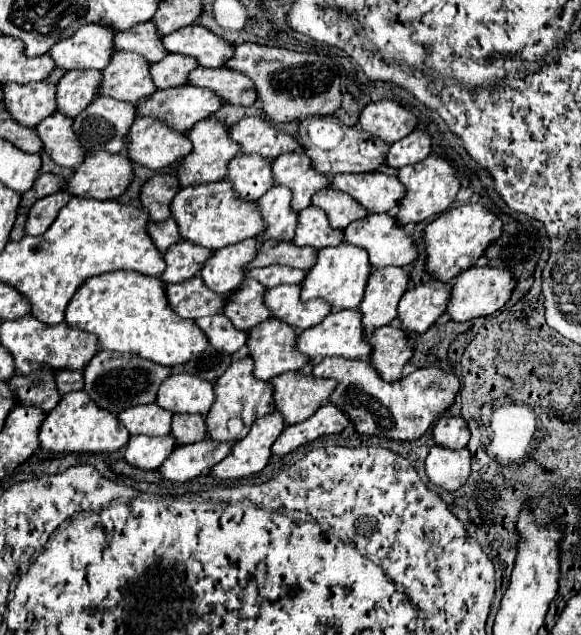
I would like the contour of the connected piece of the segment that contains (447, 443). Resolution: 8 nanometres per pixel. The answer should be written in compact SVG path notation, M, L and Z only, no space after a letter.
M441 417L433 427L433 441L443 447L461 449L469 443L471 431L463 417Z

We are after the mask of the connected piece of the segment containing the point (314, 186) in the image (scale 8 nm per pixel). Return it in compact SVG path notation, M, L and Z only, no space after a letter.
M301 151L279 155L277 159L273 159L271 171L275 185L285 185L291 189L291 209L295 213L309 207L311 195L329 185L329 179L325 175L313 173L311 161L307 161Z

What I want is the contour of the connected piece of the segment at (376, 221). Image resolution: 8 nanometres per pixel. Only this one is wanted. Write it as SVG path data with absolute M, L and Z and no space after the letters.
M371 213L371 215L363 217L361 221L355 221L347 229L343 229L343 235L345 235L345 243L363 247L369 253L371 269L389 267L389 265L405 267L417 257L417 249L415 249L411 237L401 227L397 227L393 223L393 217L387 213Z

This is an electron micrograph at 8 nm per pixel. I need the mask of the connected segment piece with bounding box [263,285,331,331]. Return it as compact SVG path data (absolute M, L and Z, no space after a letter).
M279 285L267 289L263 295L271 317L291 325L295 331L305 331L317 325L331 311L323 301L301 301L299 285Z

